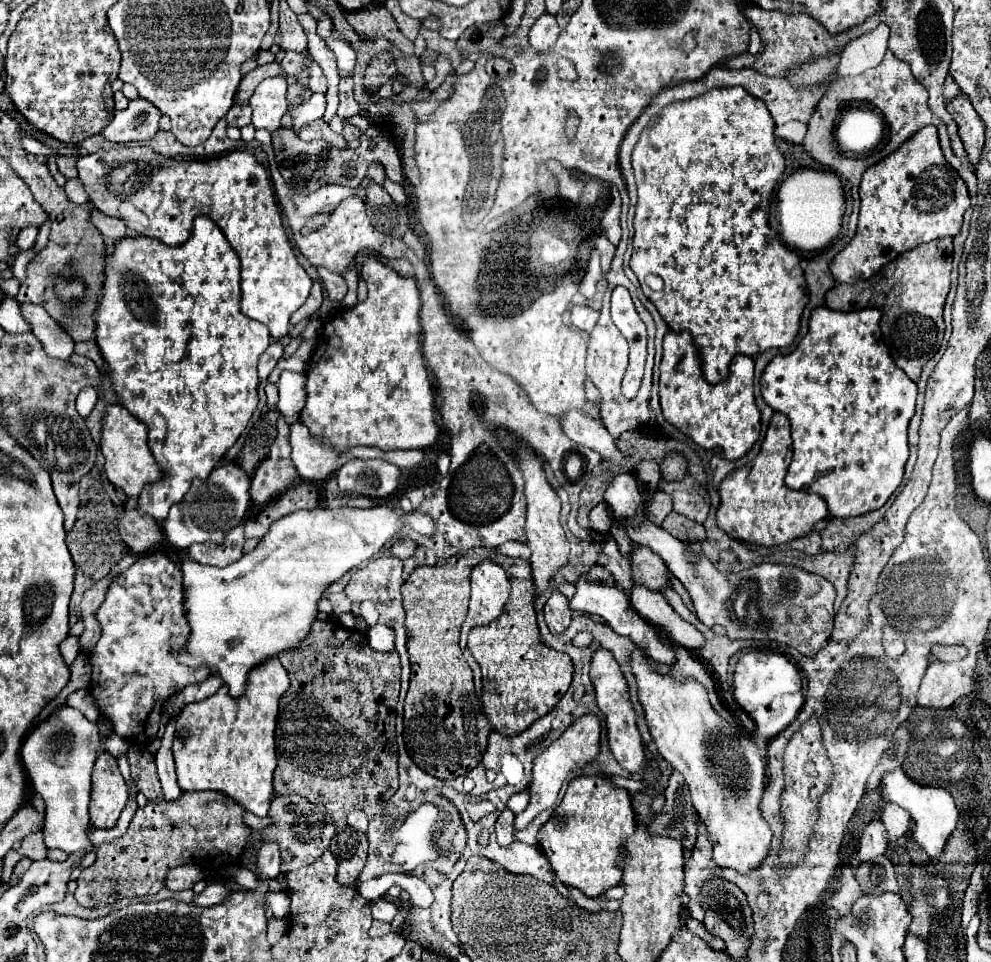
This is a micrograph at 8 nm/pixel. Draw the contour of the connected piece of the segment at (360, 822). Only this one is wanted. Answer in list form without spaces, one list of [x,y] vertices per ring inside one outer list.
[[[360,809],[350,811],[350,813],[348,813],[348,825],[350,825],[350,827],[356,827],[356,829],[360,829],[360,831],[366,831],[366,827],[368,827],[368,817],[366,817],[366,813],[360,811]]]

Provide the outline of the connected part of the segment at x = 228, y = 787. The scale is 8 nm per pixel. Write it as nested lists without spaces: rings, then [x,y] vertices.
[[[268,657],[264,663],[254,667],[248,673],[246,691],[238,699],[229,694],[227,685],[223,685],[212,697],[188,703],[182,707],[182,713],[176,717],[176,735],[174,735],[174,761],[176,761],[176,775],[178,785],[182,791],[202,791],[214,789],[222,791],[232,797],[242,809],[266,817],[270,801],[274,797],[272,791],[272,773],[276,769],[276,745],[274,745],[274,729],[276,729],[276,715],[278,715],[278,699],[288,689],[290,679],[286,669],[280,665],[278,657]]]

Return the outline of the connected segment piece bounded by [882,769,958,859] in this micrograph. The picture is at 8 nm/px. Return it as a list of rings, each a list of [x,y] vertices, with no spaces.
[[[896,769],[892,773],[886,773],[882,779],[882,795],[886,801],[892,801],[896,805],[900,805],[902,809],[906,809],[916,827],[914,827],[914,839],[918,841],[918,845],[934,859],[942,855],[944,843],[950,837],[950,833],[956,827],[956,819],[958,819],[958,809],[954,805],[954,799],[948,791],[938,789],[938,787],[922,787],[916,785],[912,779],[908,779],[908,775],[902,769]]]

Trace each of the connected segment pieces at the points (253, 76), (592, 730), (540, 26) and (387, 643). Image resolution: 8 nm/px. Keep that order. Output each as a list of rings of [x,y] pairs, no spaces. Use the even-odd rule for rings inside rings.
[[[268,63],[268,65],[258,65],[256,69],[252,69],[250,73],[246,73],[238,85],[234,103],[248,103],[248,99],[252,97],[254,89],[264,81],[264,77],[276,77],[282,75],[282,69],[278,63]]]
[[[584,715],[580,719],[576,719],[556,741],[552,741],[540,755],[536,755],[534,759],[534,769],[532,769],[532,781],[528,785],[528,793],[530,793],[530,803],[522,813],[514,815],[514,833],[524,831],[538,813],[542,813],[544,809],[550,809],[556,803],[558,791],[562,787],[562,783],[566,781],[566,777],[570,775],[572,769],[580,769],[586,763],[590,763],[596,753],[598,753],[598,745],[600,745],[600,721],[596,715]]]
[[[544,13],[544,17],[540,17],[540,19],[532,25],[532,29],[530,29],[530,33],[528,33],[530,45],[532,45],[538,53],[548,51],[548,49],[556,43],[558,35],[560,35],[560,27],[558,27],[554,15],[550,15],[550,13]]]
[[[376,623],[368,627],[368,645],[376,651],[392,651],[394,649],[394,633],[392,629]]]

